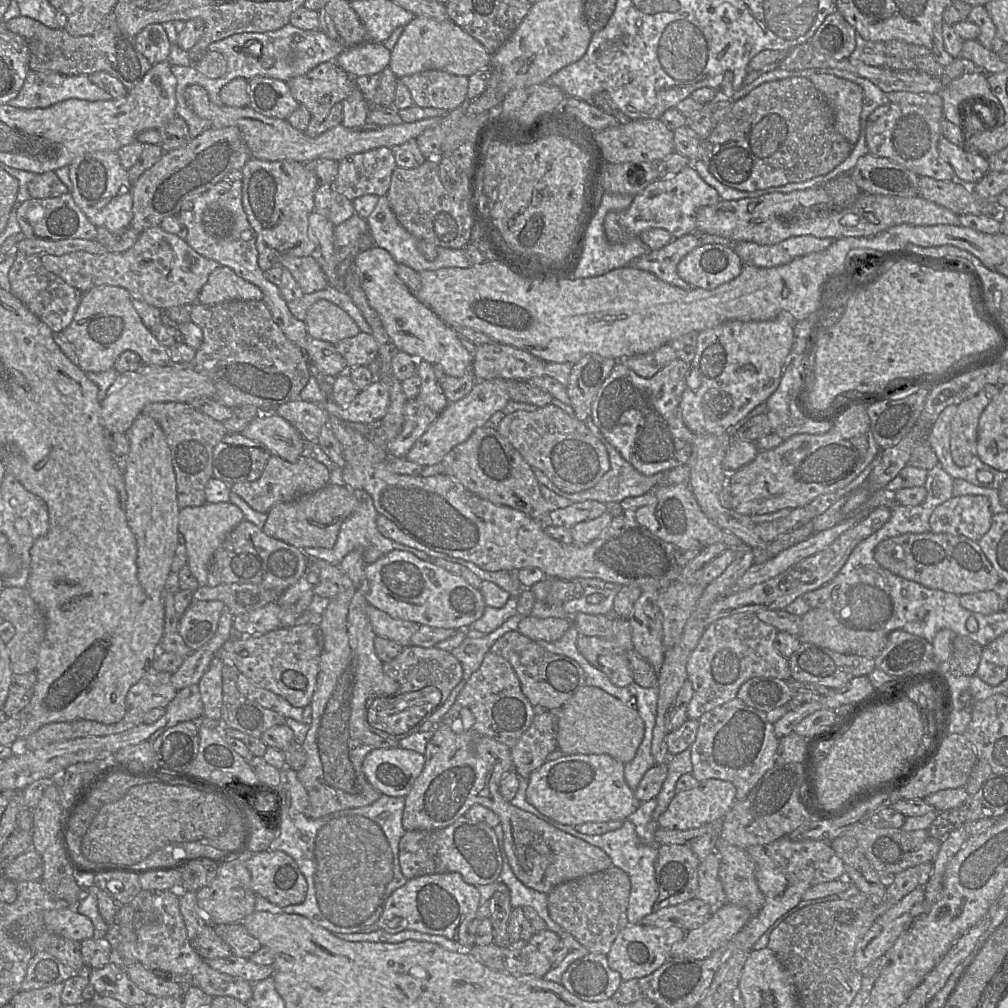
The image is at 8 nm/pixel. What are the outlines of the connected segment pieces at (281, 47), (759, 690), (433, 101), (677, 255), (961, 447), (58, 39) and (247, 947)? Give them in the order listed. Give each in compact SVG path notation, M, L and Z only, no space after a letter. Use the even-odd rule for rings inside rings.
M291 23L275 31L231 35L208 46L209 51L221 53L227 61L227 71L222 77L216 79L208 78L197 71L194 65L189 67L171 65L170 71L177 79L176 113L186 121L191 138L195 138L209 128L209 121L200 118L187 106L184 91L188 86L194 84L202 86L207 91L210 101L217 106L221 106L224 104L220 100L220 90L235 78L241 77L250 80L256 76L263 76L287 82L294 77L306 74L323 62L335 61L344 48L342 41L332 40L320 30L302 30L294 27ZM256 41L259 41L262 45L262 52L259 57L254 57L247 52L248 46L253 47Z
M754 677L747 681L745 681L739 688L736 698L742 700L746 706L755 708L757 710L768 713L769 711L786 705L792 697L797 693L815 693L819 695L827 695L832 692L832 688L828 688L819 684L807 683L807 682L799 682L792 678L790 679L778 679L773 677Z
M426 70L399 80L409 89L416 106L450 111L466 101L468 78L441 70Z
M693 232L673 238L666 246L635 258L628 265L652 273L670 285L689 290L693 287L678 275L677 265L698 245L699 233Z
M986 385L975 396L957 406L951 422L950 450L954 463L966 467L977 455L978 423L986 406L999 394L1001 387Z
M113 12L104 17L91 34L80 37L71 36L64 29L50 29L36 20L23 16L10 20L5 26L27 42L31 71L54 72L65 76L107 72L130 91L153 66L137 49L135 38L118 27Z
M241 923L213 925L216 934L231 948L237 957L250 958L262 946Z

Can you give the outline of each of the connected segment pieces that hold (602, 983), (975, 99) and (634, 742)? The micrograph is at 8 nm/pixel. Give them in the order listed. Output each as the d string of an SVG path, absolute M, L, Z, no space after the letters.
M588 953L567 968L561 984L582 1000L597 1002L611 998L622 981L621 975L609 967L606 955Z
M976 70L952 81L946 81L941 91L943 118L962 127L964 110L967 107L970 110L973 103L983 103L991 108L989 103L981 100L985 99L993 105L993 94L987 75L981 70Z
M583 686L556 712L558 749L564 755L607 754L626 764L636 755L645 727L638 711L604 690Z

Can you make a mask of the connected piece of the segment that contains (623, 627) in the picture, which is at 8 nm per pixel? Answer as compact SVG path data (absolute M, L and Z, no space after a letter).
M616 616L611 639L579 635L577 648L586 660L604 672L618 687L633 682L628 653L634 649L631 627L627 618Z

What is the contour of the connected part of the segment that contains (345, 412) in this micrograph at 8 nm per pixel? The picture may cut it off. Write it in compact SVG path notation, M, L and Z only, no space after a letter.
M378 380L360 391L355 399L347 405L338 405L331 399L321 404L329 414L345 422L371 425L381 421L387 413L390 395L387 388Z

